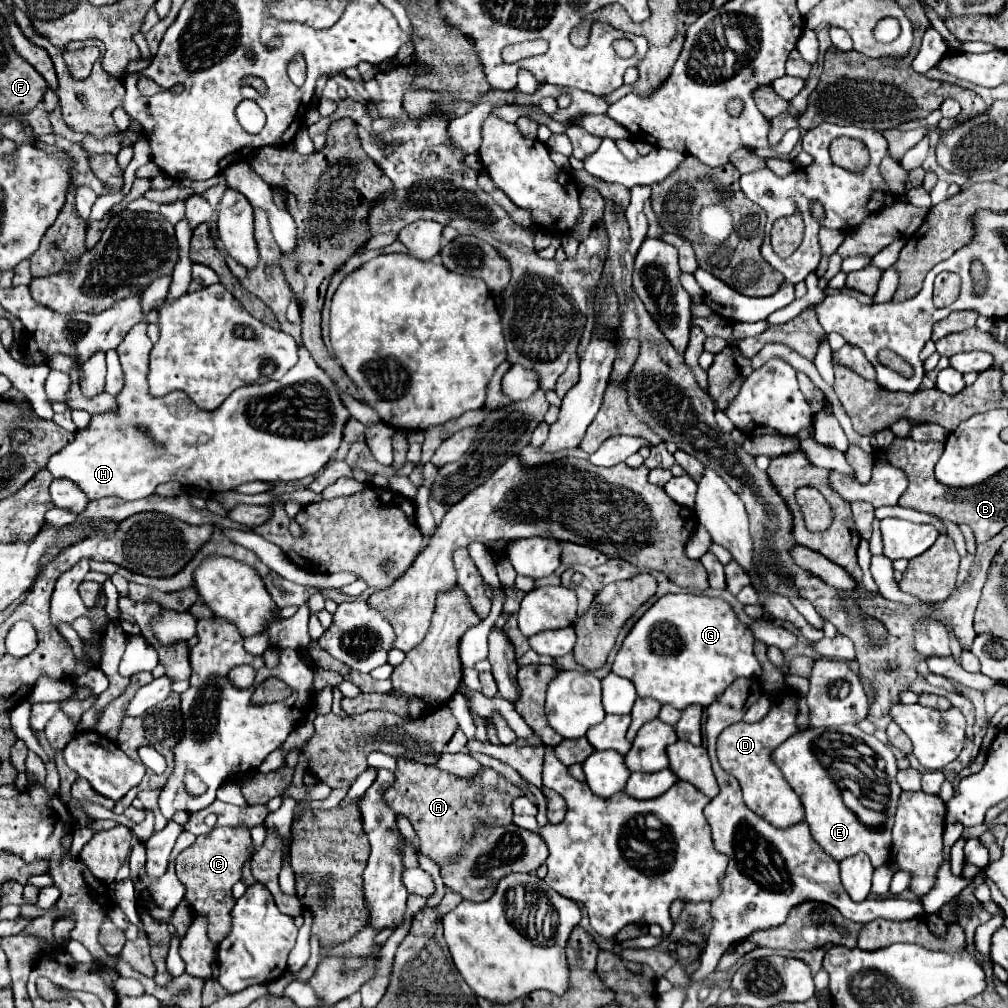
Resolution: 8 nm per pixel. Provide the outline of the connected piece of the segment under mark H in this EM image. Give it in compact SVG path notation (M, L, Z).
M141 322L141 324L135 324L125 340L117 346L117 354L119 354L119 360L121 360L121 368L123 368L123 388L121 392L115 396L117 400L117 410L113 412L103 412L103 414L93 414L91 416L91 422L87 428L83 430L75 430L75 438L73 442L69 442L61 452L53 454L47 468L49 472L53 474L53 478L69 478L73 480L75 484L79 484L87 498L89 500L97 500L97 498L103 498L103 496L121 496L123 500L137 500L137 498L145 498L149 494L155 492L157 484L161 482L169 482L169 480L177 480L177 482L185 482L183 486L197 486L197 488L205 488L209 492L225 492L225 490L231 490L239 484L245 484L245 482L255 482L255 480L261 480L261 482L291 482L291 480L301 480L301 478L307 478L307 476L313 476L317 474L331 458L331 454L339 448L341 444L341 432L343 432L343 426L345 422L351 418L349 412L345 410L345 406L341 404L339 400L339 390L335 388L335 384L331 382L331 378L315 364L315 360L311 358L309 350L305 346L301 346L301 358L299 362L295 364L295 368L289 370L289 374L279 380L279 382L265 382L265 384L255 384L255 386L241 386L237 390L233 390L229 394L229 398L213 412L201 412L201 408L197 408L193 404L193 400L189 400L189 396L185 396L185 392L169 392L169 396L149 396L149 384L147 384L147 374L149 374L149 352L151 352L151 340L147 336L147 322Z

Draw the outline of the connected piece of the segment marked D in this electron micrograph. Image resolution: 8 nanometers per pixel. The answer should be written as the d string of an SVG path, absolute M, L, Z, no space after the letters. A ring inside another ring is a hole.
M781 696L773 702L769 714L761 722L731 724L717 738L719 764L739 780L745 804L755 814L759 814L761 818L765 818L769 824L773 824L777 828L787 828L787 826L803 820L803 808L801 808L799 796L789 788L781 770L769 758L771 756L769 752L773 752L783 740L787 740L789 736L793 736L797 732L795 716L797 716L795 702Z

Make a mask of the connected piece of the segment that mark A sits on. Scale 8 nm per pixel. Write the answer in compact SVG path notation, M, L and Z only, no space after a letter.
M401 756L397 758L395 782L385 790L383 800L393 812L409 818L419 836L421 854L439 866L445 866L459 856L461 848L469 844L469 840L473 840L479 826L509 824L513 818L511 802L517 796L523 796L523 792L493 770L481 770L481 776L465 780Z

